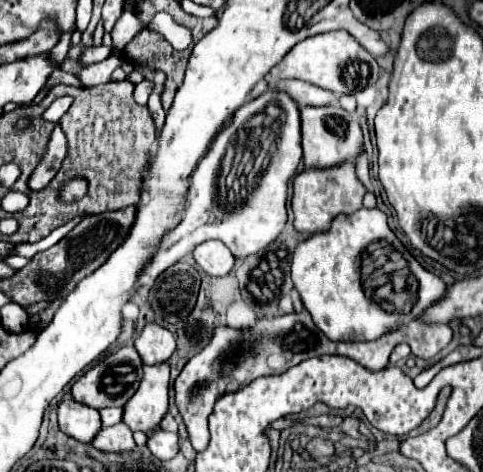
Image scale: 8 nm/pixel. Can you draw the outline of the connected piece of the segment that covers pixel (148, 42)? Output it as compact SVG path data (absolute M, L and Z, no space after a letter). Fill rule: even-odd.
M144 27L122 49L122 57L134 65L144 65L144 67L150 67L152 71L166 73L164 91L160 97L162 97L164 109L168 109L174 99L176 89L182 85L184 71L186 71L188 57L190 57L190 47L184 51L176 51L176 49L172 49L172 45L168 45L168 41L162 35Z

